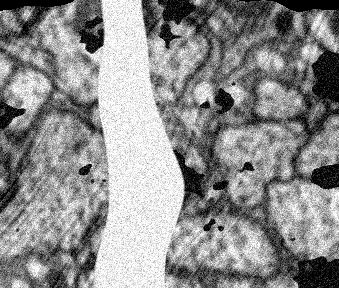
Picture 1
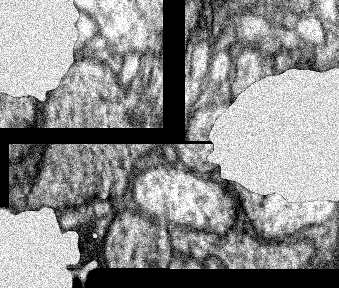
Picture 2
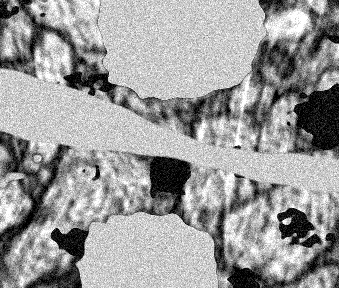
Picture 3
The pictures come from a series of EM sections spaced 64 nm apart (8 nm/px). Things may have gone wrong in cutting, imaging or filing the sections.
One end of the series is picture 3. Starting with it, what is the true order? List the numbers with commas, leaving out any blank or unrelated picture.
3, 1, 2

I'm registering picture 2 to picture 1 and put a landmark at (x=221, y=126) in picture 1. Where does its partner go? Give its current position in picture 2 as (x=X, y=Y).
(x=203, y=107)

